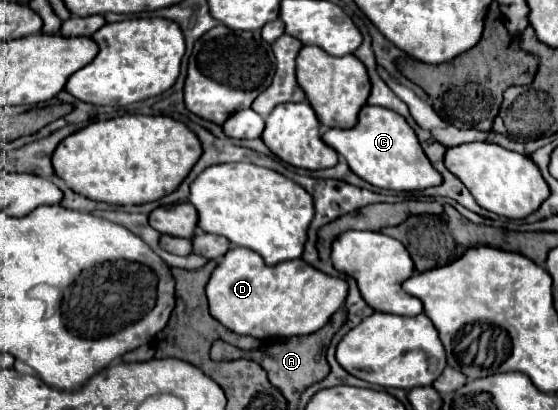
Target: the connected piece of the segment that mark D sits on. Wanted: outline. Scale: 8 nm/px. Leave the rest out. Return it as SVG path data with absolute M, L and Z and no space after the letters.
M235 246L219 260L205 294L211 316L231 332L261 340L289 338L313 334L325 326L347 296L347 282L315 270L301 258L267 266L257 252Z

